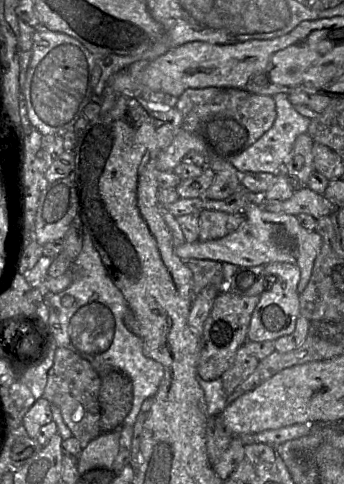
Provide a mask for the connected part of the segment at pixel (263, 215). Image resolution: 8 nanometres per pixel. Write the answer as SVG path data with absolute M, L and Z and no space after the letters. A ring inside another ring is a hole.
M260 201L247 203L245 222L225 237L189 243L176 247L175 252L181 259L209 259L232 263L236 266L259 266L273 262L286 262L299 267L300 280L297 286L301 294L306 288L313 271L314 262L322 247L322 237L315 231L306 229L295 215L266 211Z

